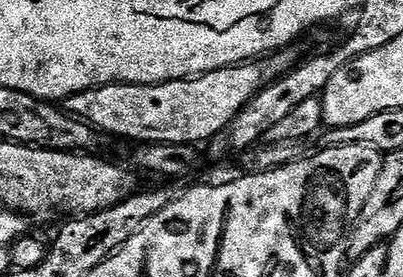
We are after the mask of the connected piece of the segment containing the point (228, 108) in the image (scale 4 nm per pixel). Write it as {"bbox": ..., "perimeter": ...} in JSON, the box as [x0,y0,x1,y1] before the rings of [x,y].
{"bbox":[65,52,292,146],"perimeter":[[[275,52],[265,60],[251,60],[239,62],[237,66],[225,66],[207,74],[199,74],[192,78],[181,78],[175,82],[161,82],[151,86],[134,86],[130,82],[116,82],[109,86],[96,86],[92,90],[85,90],[65,99],[65,109],[75,114],[77,118],[90,123],[95,131],[115,134],[118,138],[131,138],[134,144],[153,144],[167,142],[177,146],[187,144],[205,144],[216,137],[232,120],[232,116],[239,114],[246,107],[248,100],[261,92],[268,80],[273,80],[291,69],[292,61],[286,52]]]}

